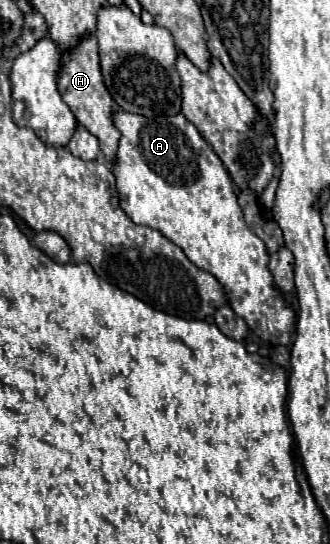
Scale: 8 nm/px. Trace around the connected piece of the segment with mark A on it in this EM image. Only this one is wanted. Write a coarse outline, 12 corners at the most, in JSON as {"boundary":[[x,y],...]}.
{"boundary":[[115,109],[121,209],[289,345],[295,313],[183,115]]}

